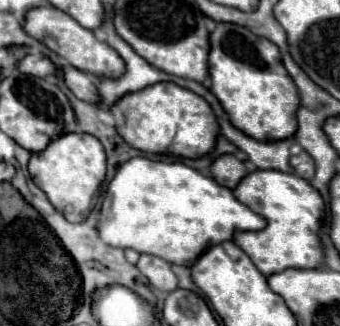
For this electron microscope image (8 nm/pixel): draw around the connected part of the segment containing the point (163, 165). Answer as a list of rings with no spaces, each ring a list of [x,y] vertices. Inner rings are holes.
[[[136,156],[126,160],[126,164],[120,164],[108,184],[100,208],[98,236],[102,242],[114,248],[132,248],[140,254],[160,256],[172,264],[190,266],[208,246],[230,240],[236,230],[262,230],[264,226],[266,220],[262,216],[238,202],[232,190],[220,186],[214,178],[200,174],[182,162],[160,162]]]

